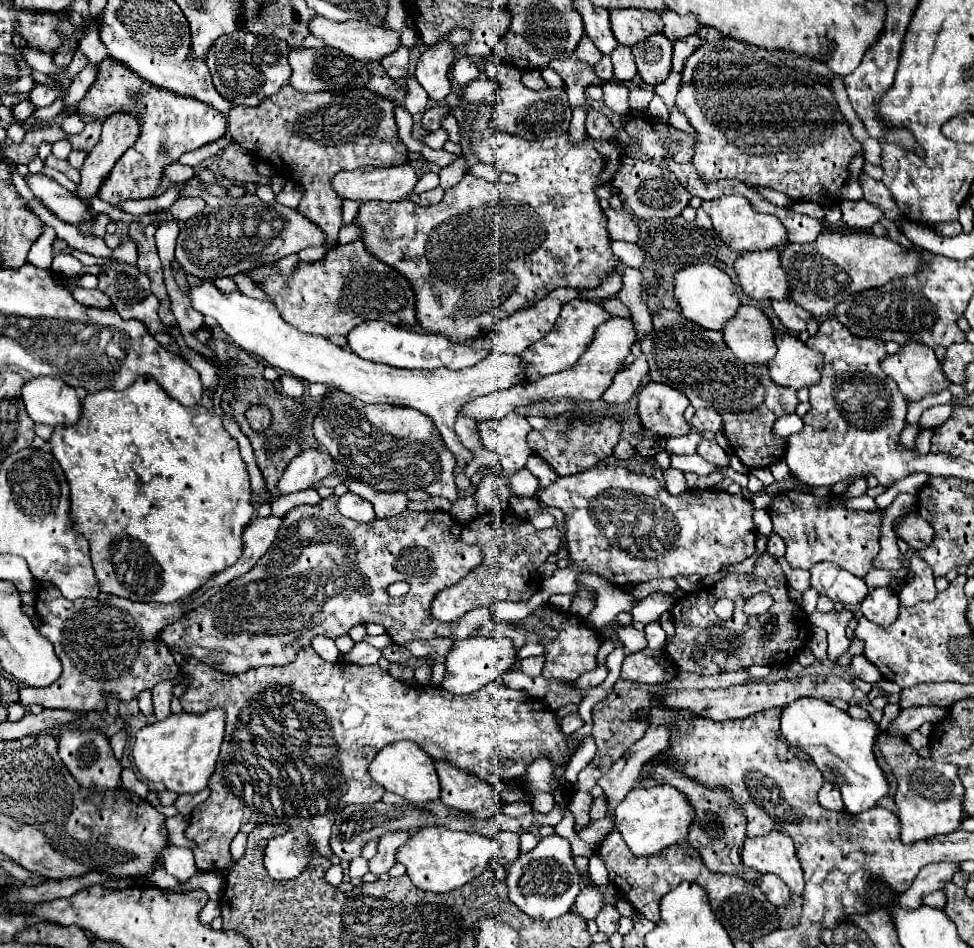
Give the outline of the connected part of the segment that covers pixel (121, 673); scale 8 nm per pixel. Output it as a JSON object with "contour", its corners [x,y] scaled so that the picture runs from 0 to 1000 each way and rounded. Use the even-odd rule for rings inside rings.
{"contour":[[[43,615],[39,630],[37,630],[37,645],[43,653],[41,668],[51,674],[55,680],[55,687],[64,699],[64,712],[57,720],[37,727],[37,725],[25,725],[21,727],[21,744],[41,744],[45,748],[72,748],[72,750],[107,750],[109,748],[109,731],[119,733],[123,739],[133,739],[142,735],[146,729],[156,727],[160,720],[177,716],[183,712],[183,701],[175,689],[175,685],[160,676],[162,668],[183,655],[191,649],[191,642],[187,634],[177,638],[160,638],[160,636],[138,636],[131,632],[123,632],[117,628],[111,628],[109,634],[99,632],[68,632],[62,628],[60,619],[53,615]]]}

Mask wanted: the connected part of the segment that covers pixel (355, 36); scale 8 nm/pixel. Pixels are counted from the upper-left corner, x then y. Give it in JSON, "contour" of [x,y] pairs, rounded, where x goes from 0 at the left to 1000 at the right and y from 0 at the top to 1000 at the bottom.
{"contour":[[[322,18],[318,22],[318,33],[320,37],[329,39],[335,47],[376,66],[390,66],[394,60],[402,58],[411,50],[411,33],[400,33],[392,31],[386,26],[380,26],[376,20],[357,20],[357,22],[339,22],[333,18]]]}

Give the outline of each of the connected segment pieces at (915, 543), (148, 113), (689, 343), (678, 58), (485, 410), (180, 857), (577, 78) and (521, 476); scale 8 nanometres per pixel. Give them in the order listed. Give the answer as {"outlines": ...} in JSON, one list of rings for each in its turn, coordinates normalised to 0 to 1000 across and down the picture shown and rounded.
{"outlines":[[[[932,541],[926,547],[926,552],[920,556],[920,560],[940,581],[955,577],[957,569],[959,569],[957,554],[951,547],[947,547],[943,541]]],[[[113,62],[101,69],[101,83],[88,102],[80,109],[80,117],[84,121],[107,126],[119,115],[129,115],[140,119],[144,126],[144,145],[142,149],[121,168],[115,176],[111,189],[103,195],[103,210],[121,218],[131,210],[154,210],[160,206],[160,199],[166,193],[168,176],[183,170],[189,159],[205,157],[218,149],[224,149],[232,142],[234,130],[232,123],[222,115],[197,104],[181,100],[172,94],[164,94],[150,83],[142,81],[138,75],[127,71],[125,66],[115,66]]],[[[678,326],[671,332],[671,349],[657,364],[667,385],[667,402],[700,412],[710,429],[731,429],[743,442],[743,457],[752,476],[768,495],[791,493],[805,482],[807,465],[799,463],[793,448],[799,440],[815,436],[817,412],[793,404],[786,385],[760,383],[745,366],[739,349],[727,349],[700,334],[696,326]]],[[[708,37],[708,39],[702,39],[702,41],[692,43],[690,73],[692,73],[694,77],[700,77],[702,66],[706,64],[706,58],[710,58],[710,54],[715,54],[715,50],[719,50],[719,47],[721,47],[721,41],[715,39],[715,37]]],[[[628,334],[624,341],[618,341],[612,347],[612,353],[610,353],[604,370],[585,389],[579,389],[579,391],[567,393],[567,396],[559,396],[550,402],[538,402],[538,404],[532,404],[532,406],[528,406],[524,410],[517,410],[517,412],[507,412],[507,415],[489,419],[483,425],[478,425],[474,429],[474,434],[470,434],[470,436],[476,438],[476,440],[485,440],[487,444],[501,444],[501,442],[515,442],[515,440],[520,440],[520,436],[524,436],[528,431],[544,429],[548,425],[563,423],[563,421],[569,421],[569,419],[571,421],[583,419],[583,421],[589,421],[589,423],[616,421],[618,415],[628,404],[637,383],[643,379],[643,374],[647,372],[651,362],[653,362],[651,339],[649,336],[639,336],[639,334]]],[[[172,891],[168,896],[168,915],[170,919],[183,927],[183,931],[191,931],[203,917],[199,912],[199,902],[195,896],[189,896],[189,893],[179,893],[179,891]]],[[[591,60],[585,62],[571,62],[565,66],[565,71],[579,83],[581,98],[585,104],[585,113],[602,113],[602,100],[600,94],[608,88],[614,88],[614,81],[610,77],[604,77],[604,69],[593,64]]],[[[534,495],[532,499],[528,499],[524,507],[526,507],[524,516],[526,520],[530,518],[530,522],[548,522],[552,516],[552,507],[548,501],[544,501],[542,495]]]]}

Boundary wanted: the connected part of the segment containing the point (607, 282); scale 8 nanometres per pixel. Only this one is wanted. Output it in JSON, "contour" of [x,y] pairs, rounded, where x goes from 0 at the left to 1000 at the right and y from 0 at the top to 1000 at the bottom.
{"contour":[[[630,286],[618,296],[618,301],[614,303],[614,307],[610,307],[610,311],[612,311],[612,315],[626,315],[637,307],[637,303],[639,303],[639,290],[634,286]]]}

